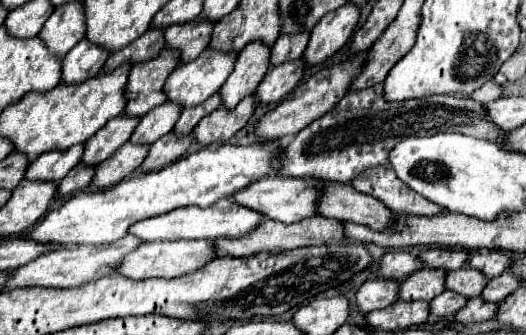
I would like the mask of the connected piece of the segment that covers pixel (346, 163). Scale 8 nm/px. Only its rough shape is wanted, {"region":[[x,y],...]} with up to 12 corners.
{"region":[[347,92],[285,146],[281,174],[351,182],[403,138],[507,134],[473,98]]}

